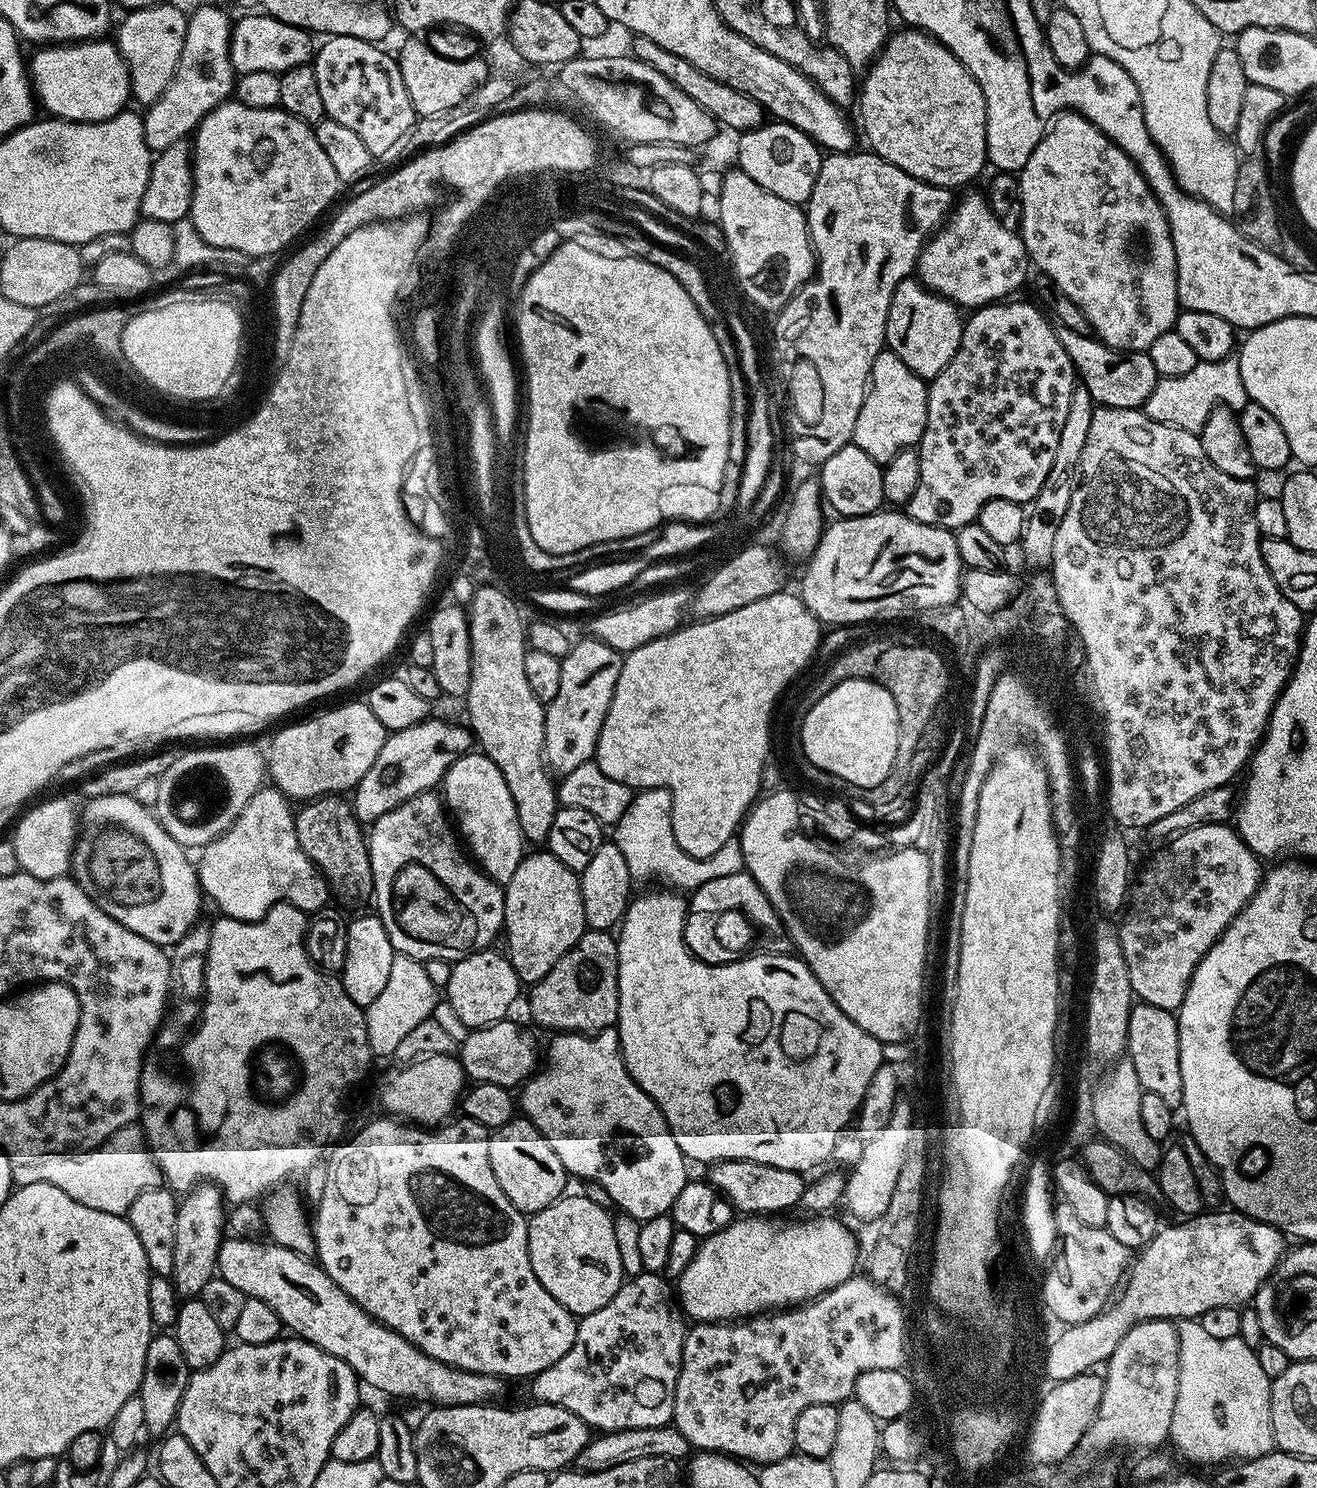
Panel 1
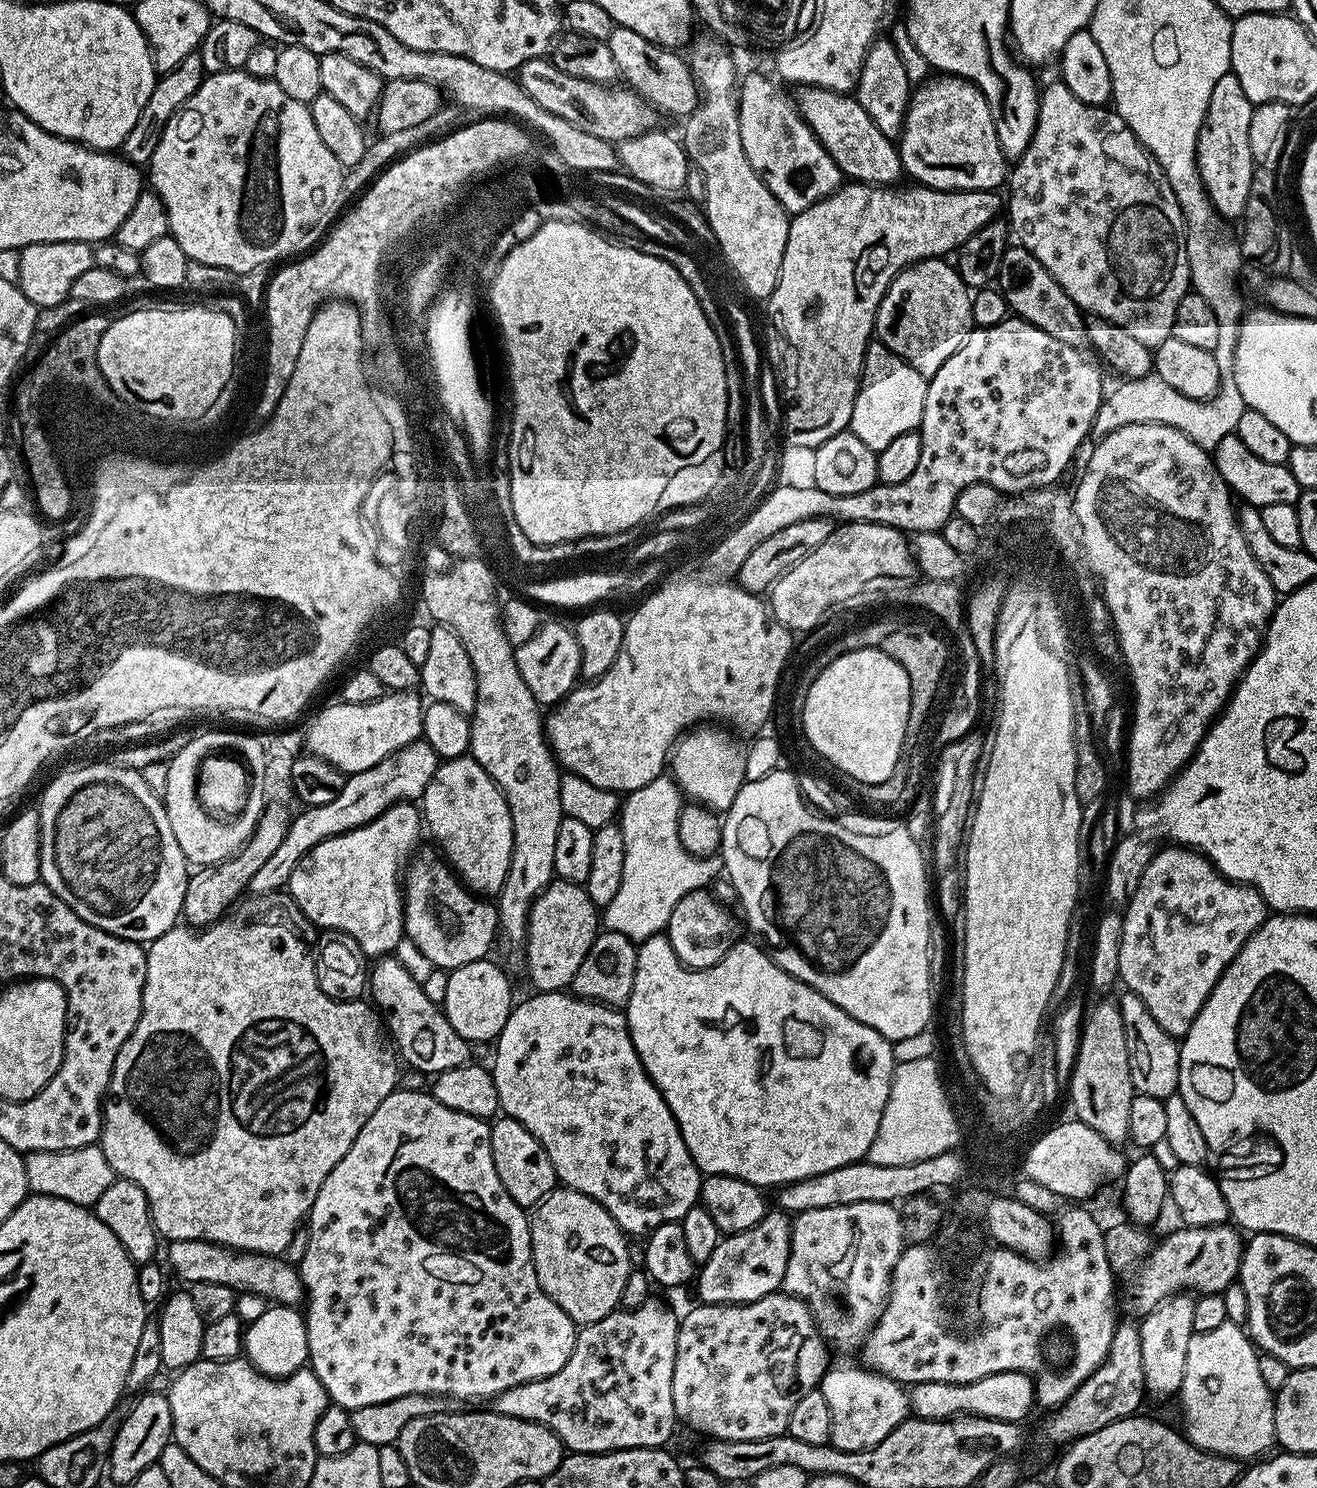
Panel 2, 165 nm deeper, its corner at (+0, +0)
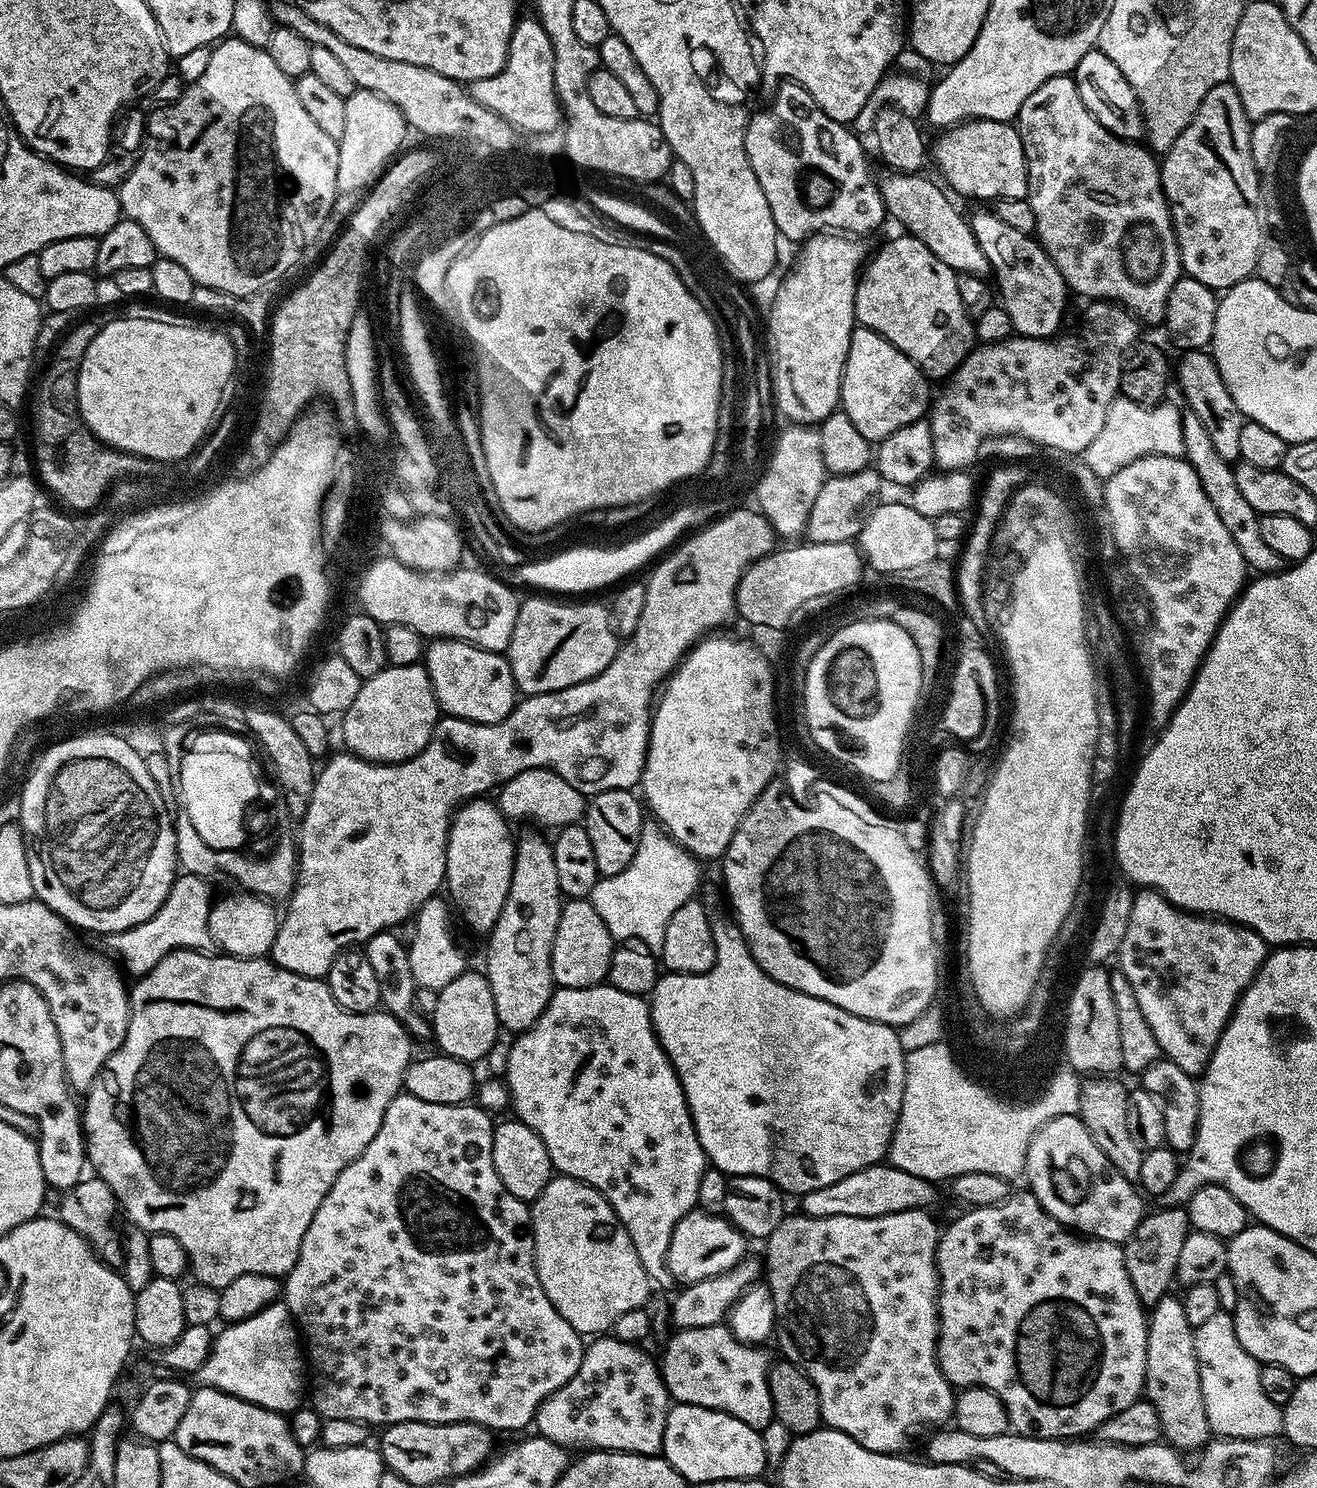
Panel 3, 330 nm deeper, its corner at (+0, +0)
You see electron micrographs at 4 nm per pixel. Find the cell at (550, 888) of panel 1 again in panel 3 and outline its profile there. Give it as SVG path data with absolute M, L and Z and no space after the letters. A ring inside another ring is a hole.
M591 899L563 901L558 918L558 930L552 943L552 978L562 988L589 988L605 983L610 970L610 958L614 941L606 922L598 910L594 910Z

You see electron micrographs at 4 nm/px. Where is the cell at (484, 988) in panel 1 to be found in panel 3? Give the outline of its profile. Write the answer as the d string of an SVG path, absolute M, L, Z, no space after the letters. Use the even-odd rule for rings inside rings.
M465 970L445 988L438 991L438 1006L430 1013L430 1032L436 1035L441 1053L450 1058L477 1062L496 1044L496 1035L502 1029L498 1014L494 1014L494 994L490 994L490 982L483 971Z

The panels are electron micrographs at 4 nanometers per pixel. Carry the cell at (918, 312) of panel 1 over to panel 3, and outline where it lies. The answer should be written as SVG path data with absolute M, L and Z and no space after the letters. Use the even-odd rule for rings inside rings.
M899 234L888 240L863 265L860 279L856 281L854 310L859 327L869 328L878 333L886 342L890 342L906 358L910 358L920 367L920 371L929 381L943 381L956 371L974 347L974 320L969 316L956 285L957 273L946 262L934 258L934 254L918 238Z

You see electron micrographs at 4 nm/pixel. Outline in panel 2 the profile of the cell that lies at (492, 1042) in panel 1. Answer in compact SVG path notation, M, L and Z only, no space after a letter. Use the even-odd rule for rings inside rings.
M395 955L381 956L371 965L370 996L371 992L373 1000L371 1000L371 1003L378 1009L383 1023L386 1025L386 1031L394 1041L399 1059L403 1063L405 1060L406 1063L410 1064L408 1066L411 1069L423 1074L435 1074L446 1070L454 1070L473 1059L473 1045L466 1038L457 1034L454 1026L450 1026L443 1007L435 1004L426 996L423 983L416 980L414 974L410 974L410 970L406 970L406 966L402 966L402 962L396 960Z

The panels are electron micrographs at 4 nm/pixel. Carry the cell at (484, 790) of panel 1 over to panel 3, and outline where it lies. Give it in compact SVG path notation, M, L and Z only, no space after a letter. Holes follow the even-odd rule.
M486 798L467 801L453 813L452 824L447 838L447 866L445 885L451 905L460 910L461 918L474 932L487 935L491 932L500 917L502 906L509 894L510 882L513 876L513 858L515 856L515 841L510 838L510 827L507 817L504 817L499 807Z

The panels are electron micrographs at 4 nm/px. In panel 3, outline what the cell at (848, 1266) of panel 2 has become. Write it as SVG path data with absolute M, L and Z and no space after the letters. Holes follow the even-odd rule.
M906 1210L878 1218L810 1218L803 1214L795 1215L785 1215L778 1230L774 1230L774 1234L770 1234L766 1241L766 1285L772 1292L773 1305L776 1308L774 1336L775 1339L780 1339L780 1348L784 1351L781 1352L783 1359L798 1365L808 1375L810 1382L814 1382L818 1390L820 1418L827 1427L854 1438L854 1442L871 1452L903 1453L904 1440L910 1439L923 1428L932 1430L937 1426L947 1425L956 1410L957 1393L936 1362L936 1339L940 1337L940 1277L936 1274L936 1243L940 1240L941 1229L936 1228L935 1222L924 1210Z

